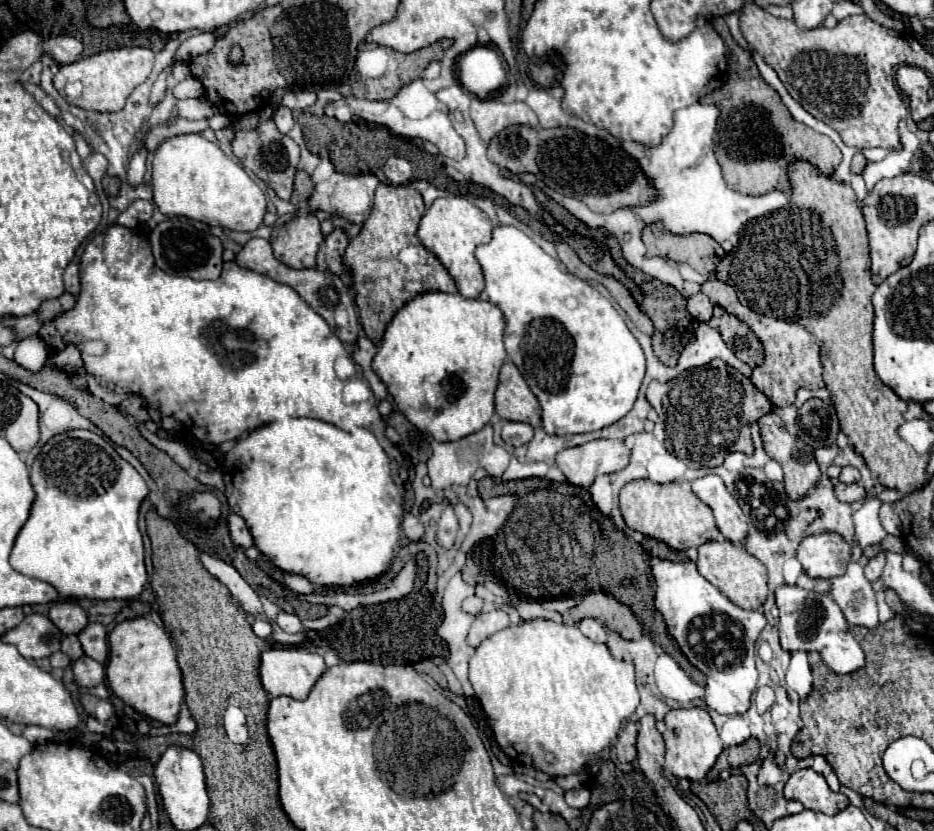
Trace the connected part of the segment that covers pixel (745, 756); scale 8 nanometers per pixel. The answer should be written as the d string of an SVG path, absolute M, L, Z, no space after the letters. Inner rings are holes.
M750 738L744 744L726 748L726 756L728 756L728 762L732 764L732 768L740 768L740 766L746 766L746 764L752 764L760 756L760 742L756 738Z

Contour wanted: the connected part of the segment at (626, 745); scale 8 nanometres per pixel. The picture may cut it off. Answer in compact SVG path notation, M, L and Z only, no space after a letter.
M628 722L622 732L618 734L616 742L616 754L620 762L632 762L636 758L636 736L638 736L638 724Z

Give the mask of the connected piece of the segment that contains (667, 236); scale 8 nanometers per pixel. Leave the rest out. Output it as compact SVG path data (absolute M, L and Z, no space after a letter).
M648 224L642 232L642 240L650 256L664 256L672 262L686 262L700 274L714 274L716 264L726 256L716 240L704 234L674 236L662 228L662 224Z

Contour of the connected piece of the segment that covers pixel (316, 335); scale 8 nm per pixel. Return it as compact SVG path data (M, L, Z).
M110 226L106 232L102 234L96 234L84 254L82 254L82 260L80 260L80 282L82 282L82 288L80 288L80 294L78 294L78 300L76 300L76 306L70 310L70 312L64 312L62 316L56 316L54 320L50 322L44 322L38 336L56 352L60 352L60 342L64 344L76 344L80 348L83 354L82 360L84 366L86 366L86 372L92 374L98 384L104 388L104 390L110 390L110 392L118 392L118 394L138 394L142 396L150 408L156 408L162 412L162 416L172 416L174 420L182 422L186 428L192 430L192 434L204 442L204 444L222 444L222 442L228 442L228 440L238 440L240 436L244 436L246 432L262 426L262 424L268 424L272 420L286 420L286 418L314 418L314 420L324 420L324 422L330 422L338 428L348 428L348 426L364 426L368 428L376 438L378 442L382 444L382 448L386 450L386 454L390 456L390 468L392 468L392 478L396 484L404 484L408 480L408 466L406 466L406 460L402 456L402 452L386 438L384 430L386 430L386 422L384 418L380 416L376 404L372 402L362 402L362 404L352 404L352 406L346 406L342 402L342 388L344 388L344 380L340 380L334 372L334 360L342 354L348 354L344 344L338 340L338 336L332 332L332 328L326 324L326 320L322 316L318 316L300 296L294 288L286 286L286 284L278 284L274 282L272 278L264 276L264 274L258 274L258 272L252 272L248 268L242 268L238 266L236 262L224 262L224 268L222 268L222 274L220 278L216 280L192 280L192 278L182 278L182 276L168 276L166 272L162 272L156 264L154 264L154 258L152 258L152 252L150 252L150 242L146 236L138 234L138 232L132 232L124 226Z

